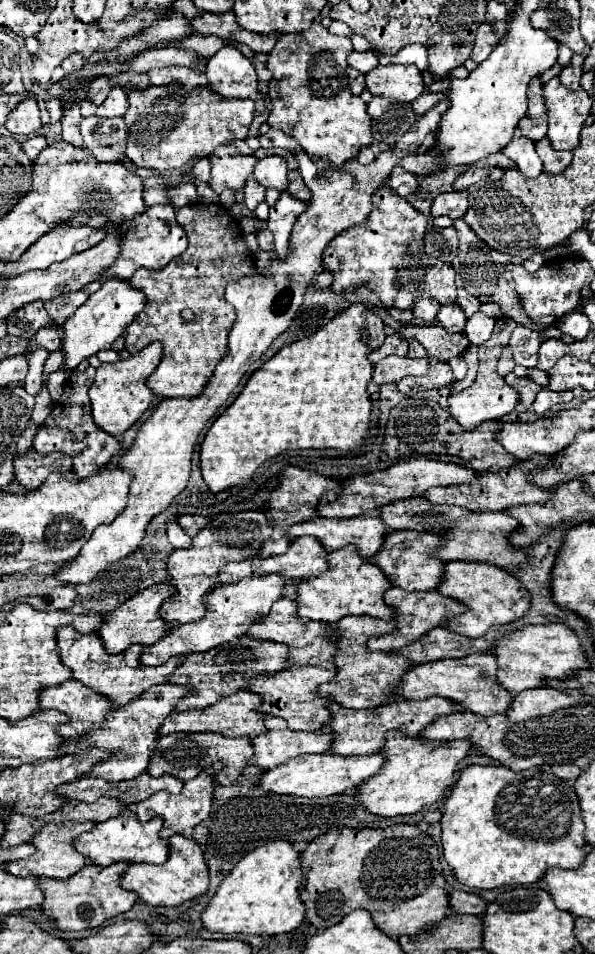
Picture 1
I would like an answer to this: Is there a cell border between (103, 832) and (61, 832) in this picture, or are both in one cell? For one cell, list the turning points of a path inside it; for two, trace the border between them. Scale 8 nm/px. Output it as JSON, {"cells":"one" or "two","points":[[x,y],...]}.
{"cells":"two","points":[[92,864],[88,857],[81,855],[74,848],[74,842],[79,835],[93,830],[96,824]]}

